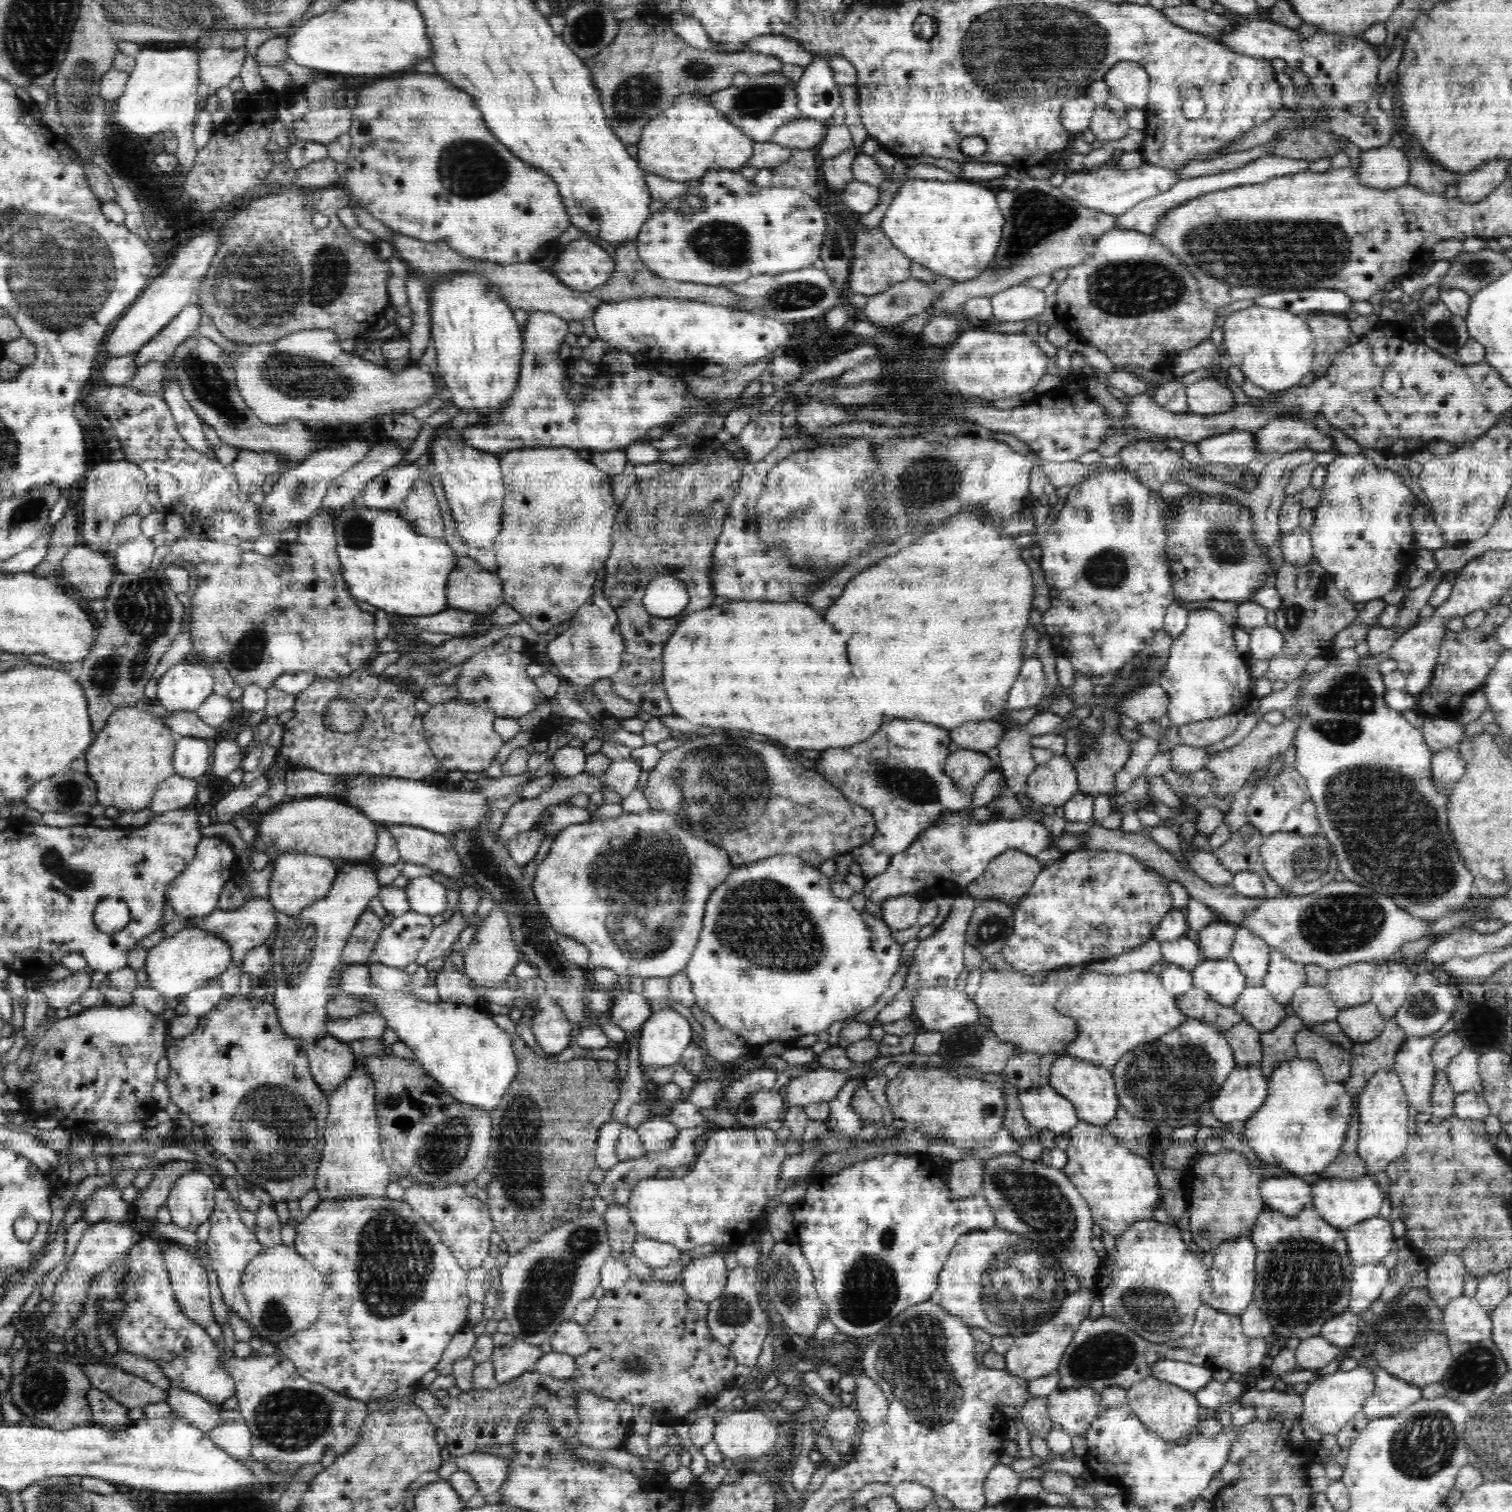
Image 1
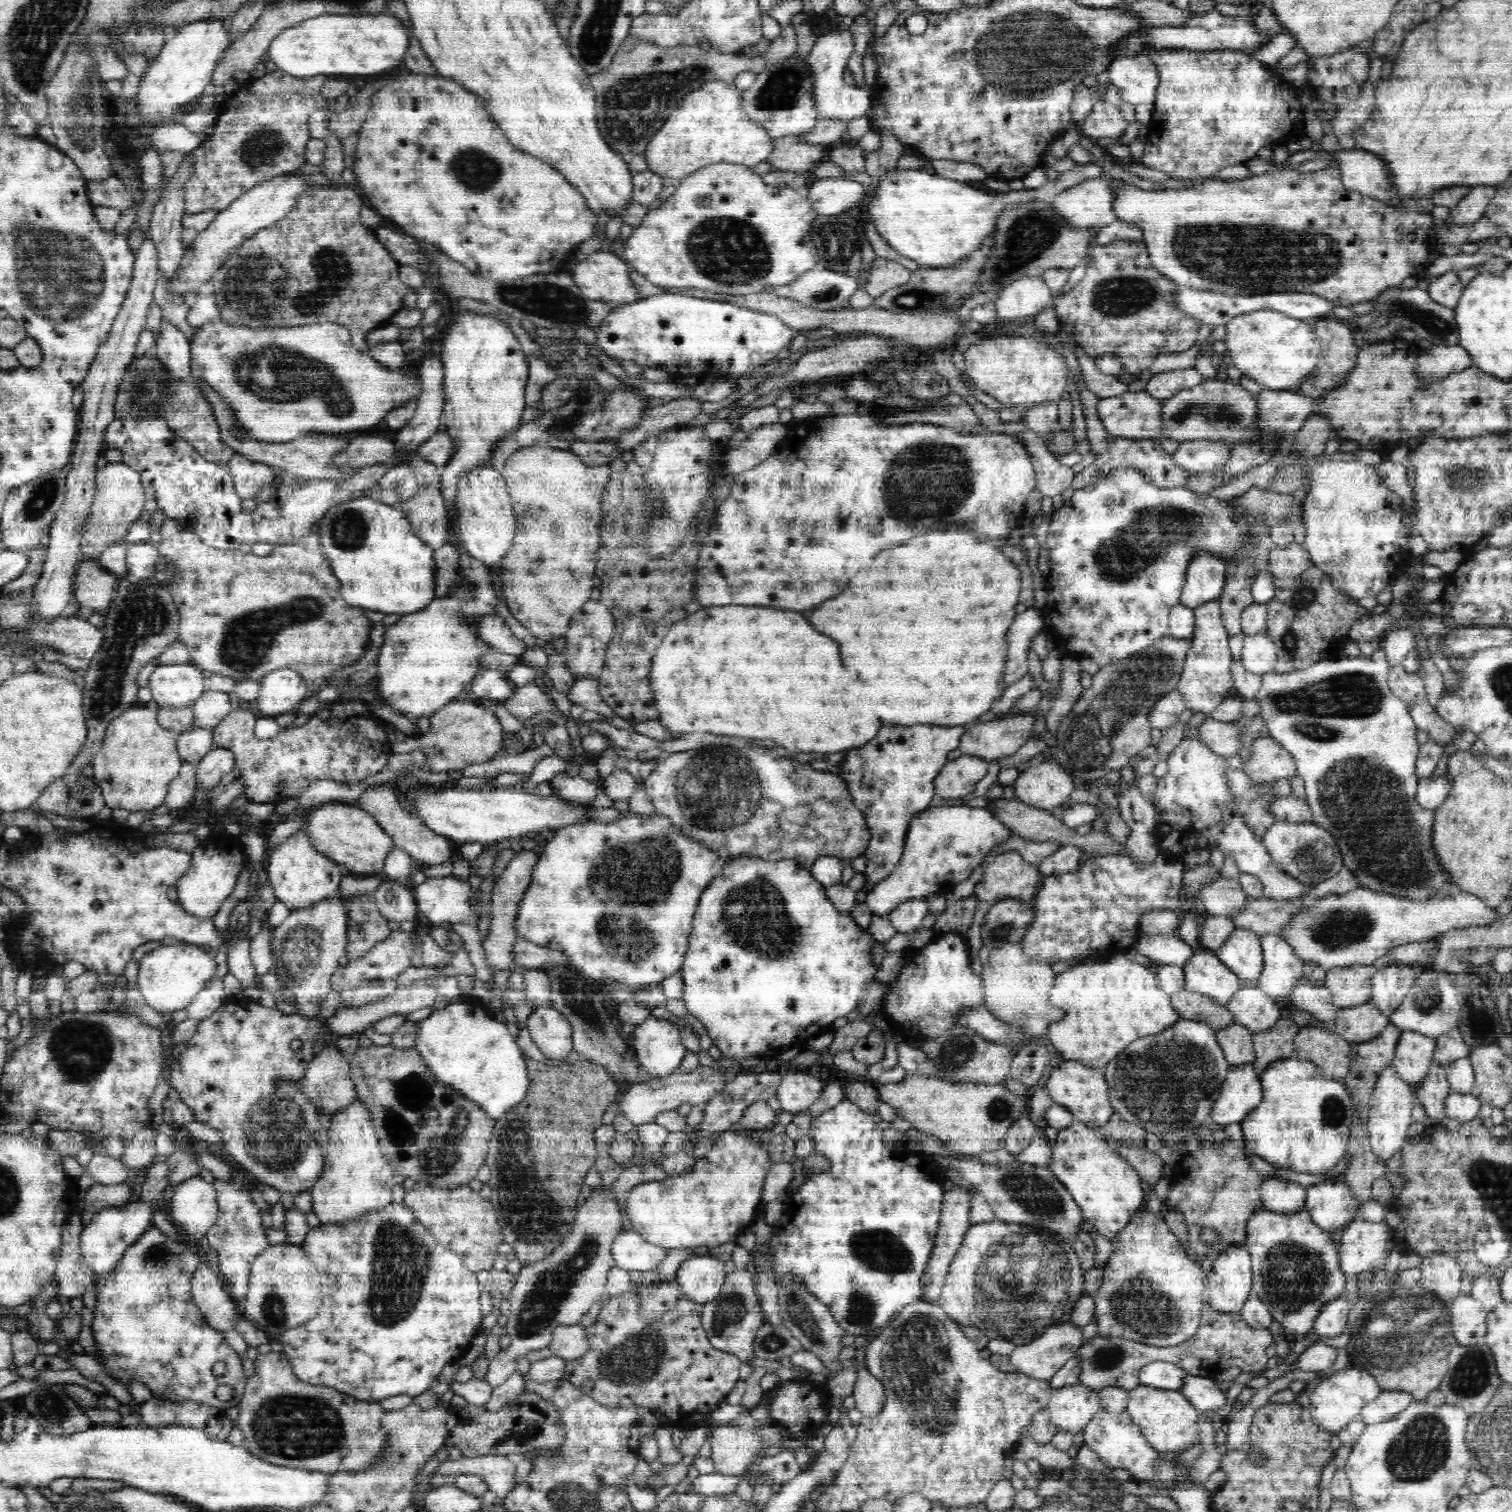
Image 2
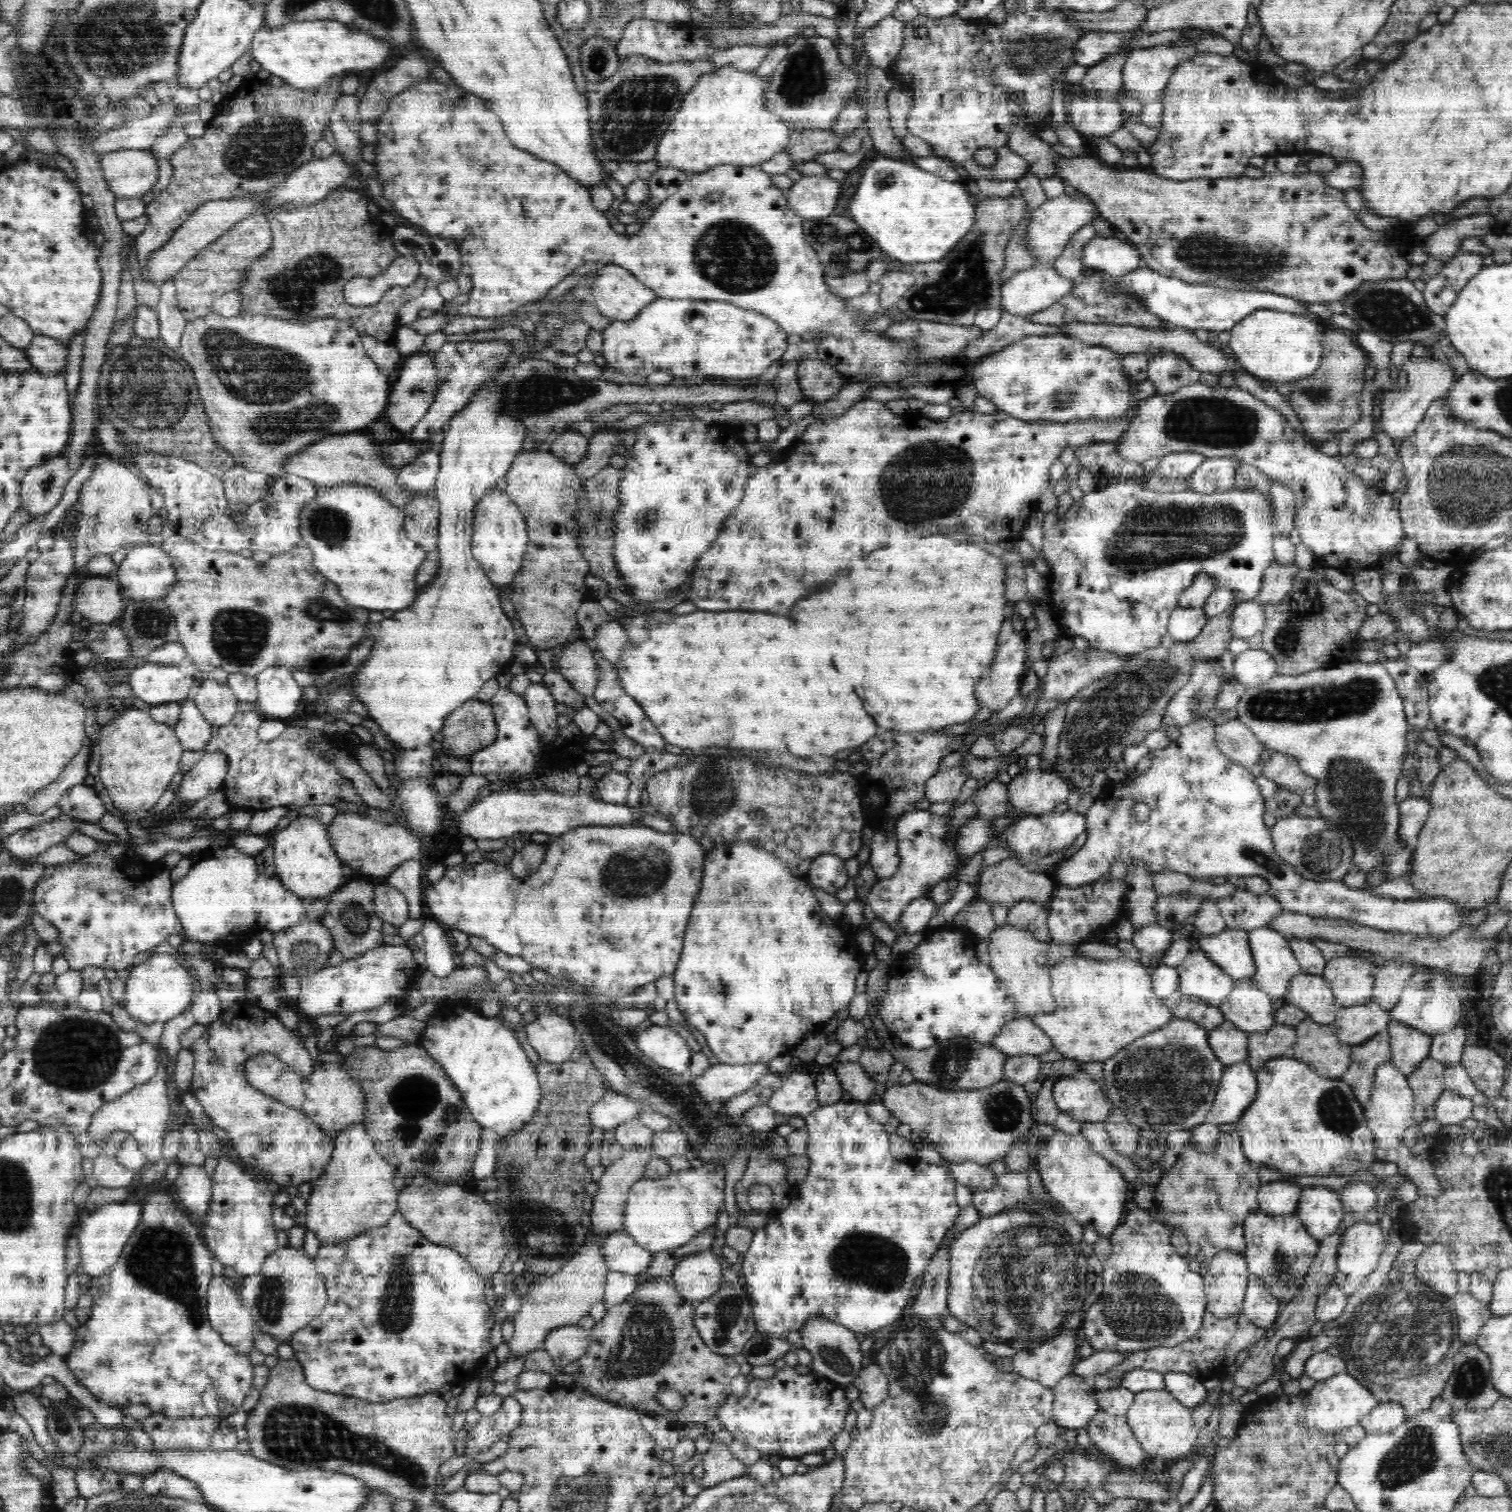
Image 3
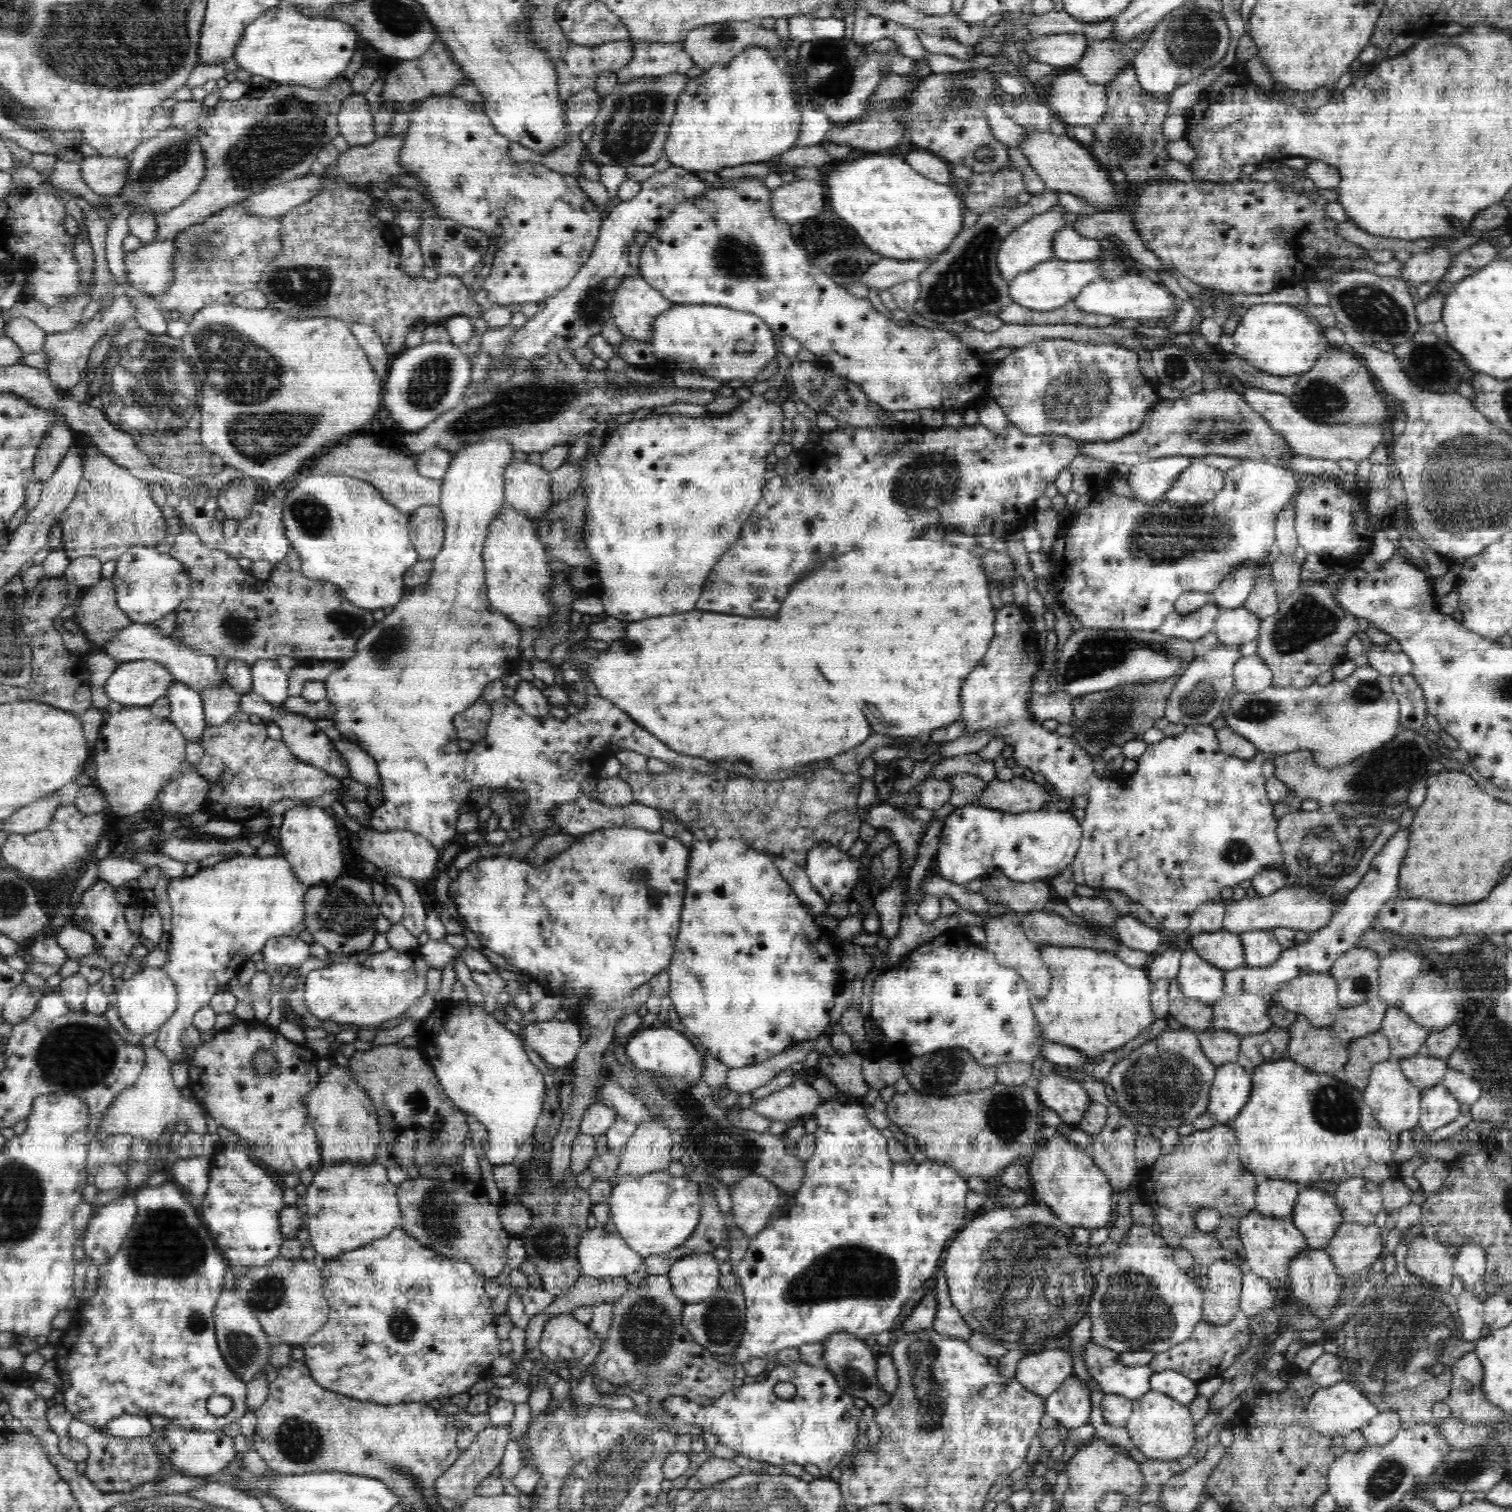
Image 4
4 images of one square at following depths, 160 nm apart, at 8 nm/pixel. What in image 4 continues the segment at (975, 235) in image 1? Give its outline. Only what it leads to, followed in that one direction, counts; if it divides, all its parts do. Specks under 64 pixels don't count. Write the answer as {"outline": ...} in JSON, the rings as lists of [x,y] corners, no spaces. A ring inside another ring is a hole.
{"outline":[[[864,153],[862,158],[834,166],[826,176],[825,188],[828,188],[832,211],[858,232],[872,252],[880,252],[884,258],[918,260],[934,257],[934,254],[944,252],[952,239],[964,230],[962,217],[966,210],[957,187],[953,183],[938,184],[922,176],[904,159],[896,156],[868,156]]]}

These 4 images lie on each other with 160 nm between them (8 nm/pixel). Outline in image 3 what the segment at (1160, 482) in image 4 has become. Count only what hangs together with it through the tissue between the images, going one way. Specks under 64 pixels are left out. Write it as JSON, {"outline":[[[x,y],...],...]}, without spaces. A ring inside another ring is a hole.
{"outline":[[[1173,452],[1161,457],[1151,464],[1154,472],[1170,481],[1189,477],[1207,456],[1197,452]]]}

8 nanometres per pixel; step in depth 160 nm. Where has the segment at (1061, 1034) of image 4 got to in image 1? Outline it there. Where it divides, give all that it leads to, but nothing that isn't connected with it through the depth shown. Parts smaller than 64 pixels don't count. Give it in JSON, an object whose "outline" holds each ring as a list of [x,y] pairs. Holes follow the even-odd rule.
{"outline":[[[1149,971],[1128,972],[1122,976],[1098,972],[1080,975],[1058,996],[1056,1006],[1059,1014],[1078,1022],[1077,1039],[1067,1044],[1065,1054],[1108,1070],[1112,1070],[1128,1050],[1174,1031],[1189,1019],[1177,1007],[1177,998],[1165,990],[1161,976]]]}

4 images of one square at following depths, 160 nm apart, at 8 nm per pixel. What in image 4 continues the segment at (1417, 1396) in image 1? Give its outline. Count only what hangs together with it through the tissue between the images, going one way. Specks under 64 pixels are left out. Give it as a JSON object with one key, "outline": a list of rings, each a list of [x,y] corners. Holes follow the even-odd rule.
{"outline":[[[1393,1410],[1379,1412],[1370,1422],[1360,1430],[1367,1445],[1386,1445],[1391,1442],[1400,1431],[1401,1420],[1399,1414]]]}

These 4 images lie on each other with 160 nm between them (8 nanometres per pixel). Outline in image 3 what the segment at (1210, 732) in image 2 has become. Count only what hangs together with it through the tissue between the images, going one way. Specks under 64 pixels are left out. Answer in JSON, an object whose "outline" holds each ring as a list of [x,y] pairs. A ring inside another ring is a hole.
{"outline":[[[1238,718],[1227,722],[1218,720],[1214,728],[1215,739],[1222,754],[1233,762],[1250,768],[1261,762],[1264,745]]]}

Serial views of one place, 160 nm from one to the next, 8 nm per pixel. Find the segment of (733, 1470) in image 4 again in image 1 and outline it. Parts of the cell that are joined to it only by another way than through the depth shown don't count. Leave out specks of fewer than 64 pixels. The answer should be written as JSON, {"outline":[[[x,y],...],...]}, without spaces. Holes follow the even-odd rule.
{"outline":[[[744,1410],[731,1411],[723,1413],[720,1416],[720,1422],[716,1422],[714,1442],[720,1448],[720,1452],[725,1457],[725,1463],[732,1466],[733,1462],[738,1458],[748,1460],[763,1459],[766,1454],[777,1446],[779,1428],[776,1428],[774,1422],[770,1422],[770,1418],[760,1412],[760,1410]]]}

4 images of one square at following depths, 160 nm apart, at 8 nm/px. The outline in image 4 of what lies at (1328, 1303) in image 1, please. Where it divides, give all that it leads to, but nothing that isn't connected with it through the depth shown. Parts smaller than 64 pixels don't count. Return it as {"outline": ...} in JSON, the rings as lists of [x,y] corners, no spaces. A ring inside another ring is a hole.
{"outline":[[[1257,1210],[1250,1211],[1248,1215],[1243,1216],[1239,1220],[1239,1234],[1240,1239],[1243,1243],[1243,1249],[1245,1252],[1245,1262],[1250,1266],[1250,1270],[1254,1271],[1258,1276],[1263,1277],[1268,1280],[1268,1282],[1277,1289],[1280,1293],[1288,1293],[1288,1288],[1290,1283],[1287,1278],[1289,1276],[1289,1264],[1292,1262],[1292,1259],[1302,1251],[1310,1248],[1307,1245],[1306,1239],[1302,1235],[1302,1232],[1296,1228],[1296,1225],[1293,1223],[1293,1218],[1291,1215],[1285,1217],[1270,1217],[1264,1216],[1262,1213],[1259,1213]]]}

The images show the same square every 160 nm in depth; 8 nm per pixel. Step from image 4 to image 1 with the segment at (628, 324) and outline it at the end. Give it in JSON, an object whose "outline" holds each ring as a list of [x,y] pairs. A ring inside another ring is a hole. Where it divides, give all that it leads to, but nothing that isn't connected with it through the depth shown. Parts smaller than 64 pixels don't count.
{"outline":[[[574,240],[554,264],[554,275],[578,292],[592,292],[610,281],[616,268],[615,258],[596,241]]]}

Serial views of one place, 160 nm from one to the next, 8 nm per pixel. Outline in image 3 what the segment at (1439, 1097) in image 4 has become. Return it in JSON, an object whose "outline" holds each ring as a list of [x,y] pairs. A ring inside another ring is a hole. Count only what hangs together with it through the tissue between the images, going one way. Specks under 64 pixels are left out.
{"outline":[[[1446,1089],[1443,1094],[1440,1094],[1439,1100],[1436,1100],[1433,1119],[1442,1127],[1457,1125],[1467,1118],[1471,1118],[1474,1108],[1470,1098],[1457,1096],[1453,1091]]]}

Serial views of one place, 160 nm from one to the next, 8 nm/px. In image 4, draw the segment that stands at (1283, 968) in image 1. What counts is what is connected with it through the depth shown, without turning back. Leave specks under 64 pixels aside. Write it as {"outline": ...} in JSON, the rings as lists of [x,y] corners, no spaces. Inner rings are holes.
{"outline":[[[1269,929],[1251,930],[1238,934],[1244,947],[1245,967],[1264,968],[1274,964],[1284,951]]]}

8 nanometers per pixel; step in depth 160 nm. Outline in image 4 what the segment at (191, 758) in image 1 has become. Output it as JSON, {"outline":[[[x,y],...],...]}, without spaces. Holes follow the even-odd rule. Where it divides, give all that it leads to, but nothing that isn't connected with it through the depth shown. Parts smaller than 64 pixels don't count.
{"outline":[[[174,681],[165,695],[171,708],[168,719],[182,732],[186,742],[200,741],[208,726],[201,694],[183,682]]]}

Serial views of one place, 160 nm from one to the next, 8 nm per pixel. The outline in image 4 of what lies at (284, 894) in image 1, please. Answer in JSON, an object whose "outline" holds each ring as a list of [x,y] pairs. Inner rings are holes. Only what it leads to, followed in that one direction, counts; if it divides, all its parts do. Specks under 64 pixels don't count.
{"outline":[[[297,805],[286,811],[277,821],[281,827],[278,855],[284,857],[292,867],[296,879],[306,886],[327,885],[334,882],[342,872],[342,838],[338,823],[329,809]]]}

